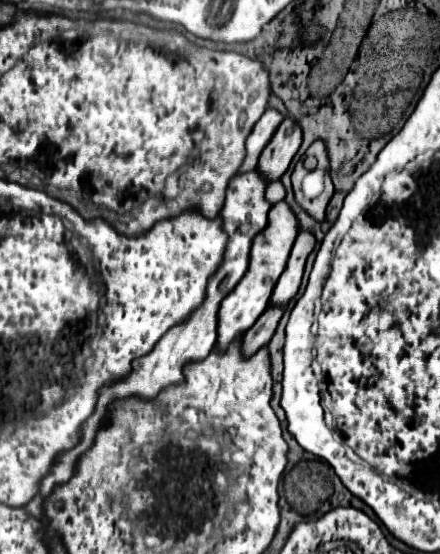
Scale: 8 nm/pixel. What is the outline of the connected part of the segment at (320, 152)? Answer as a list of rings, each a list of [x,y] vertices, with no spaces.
[[[316,140],[308,150],[306,150],[306,156],[314,156],[318,160],[318,168],[324,168],[328,166],[328,154],[326,154],[326,146],[322,140]]]

